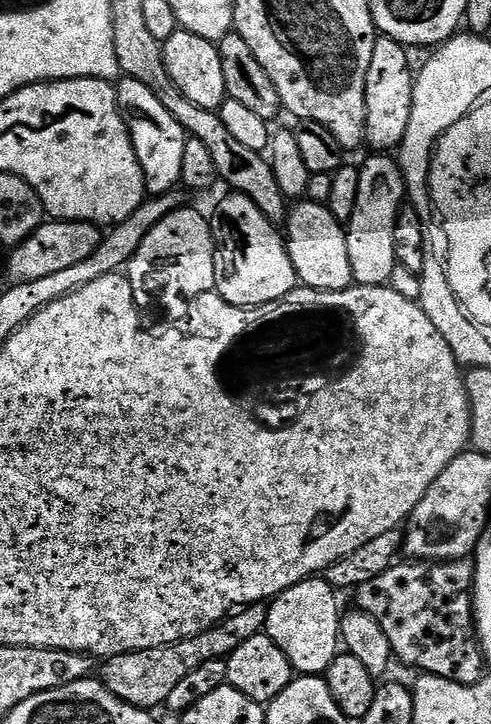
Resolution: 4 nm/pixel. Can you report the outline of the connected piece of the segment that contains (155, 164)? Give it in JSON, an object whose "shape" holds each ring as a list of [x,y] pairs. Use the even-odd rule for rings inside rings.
{"shape":[[[124,78],[115,89],[120,113],[134,142],[134,154],[138,154],[138,166],[142,166],[145,189],[154,196],[173,191],[180,184],[182,174],[182,149],[186,147],[184,128],[172,117],[170,110],[154,98],[154,90],[142,82]]]}

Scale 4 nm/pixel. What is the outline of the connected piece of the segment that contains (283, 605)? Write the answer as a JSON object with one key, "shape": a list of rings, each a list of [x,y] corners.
{"shape":[[[309,578],[300,580],[290,590],[278,594],[268,604],[268,617],[264,632],[286,654],[297,673],[306,676],[324,676],[330,662],[342,648],[340,622],[342,607],[336,601],[337,589],[330,587],[327,579]]]}

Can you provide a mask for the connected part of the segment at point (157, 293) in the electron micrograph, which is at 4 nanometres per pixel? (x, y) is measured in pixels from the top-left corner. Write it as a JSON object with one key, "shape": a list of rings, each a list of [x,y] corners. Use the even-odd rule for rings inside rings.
{"shape":[[[181,206],[142,238],[136,255],[126,266],[136,305],[141,313],[153,312],[168,322],[183,322],[199,296],[216,287],[216,246],[212,243],[212,226],[207,215]]]}

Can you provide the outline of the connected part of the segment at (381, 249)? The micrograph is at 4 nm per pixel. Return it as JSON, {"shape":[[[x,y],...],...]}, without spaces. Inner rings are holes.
{"shape":[[[372,154],[365,164],[359,165],[359,170],[358,202],[354,202],[354,214],[346,225],[352,279],[356,284],[366,286],[387,285],[397,266],[394,226],[406,204],[404,173],[399,163],[388,154]]]}

